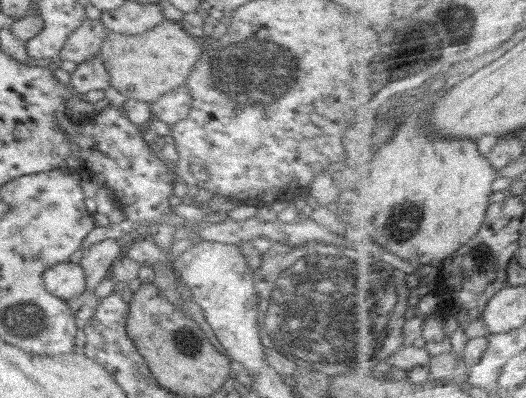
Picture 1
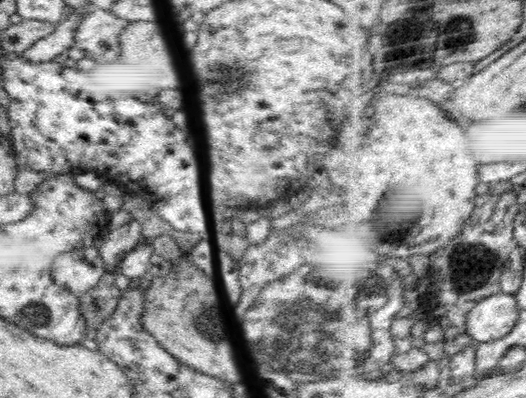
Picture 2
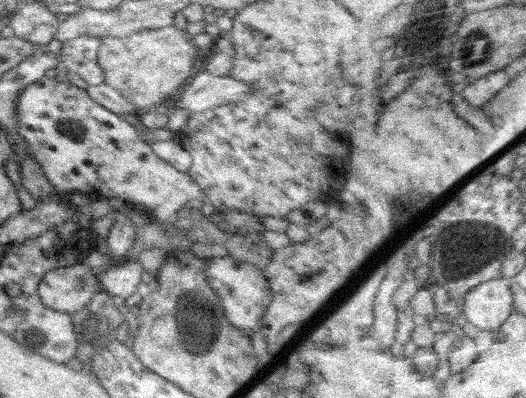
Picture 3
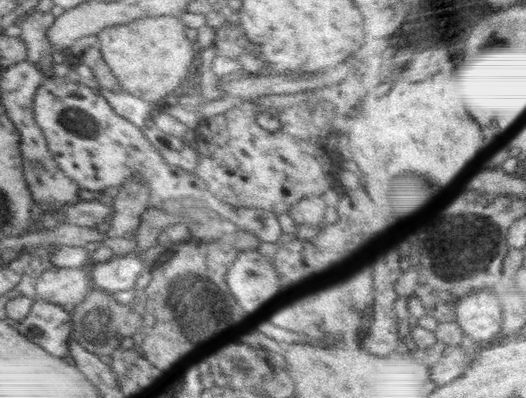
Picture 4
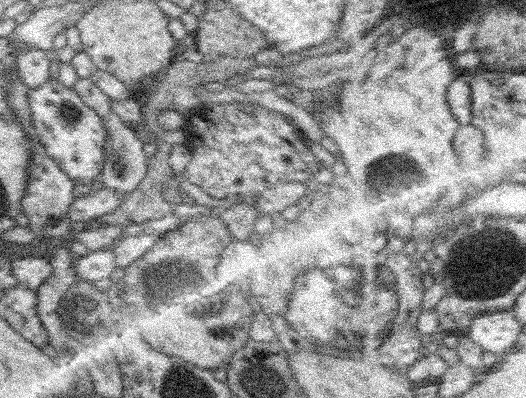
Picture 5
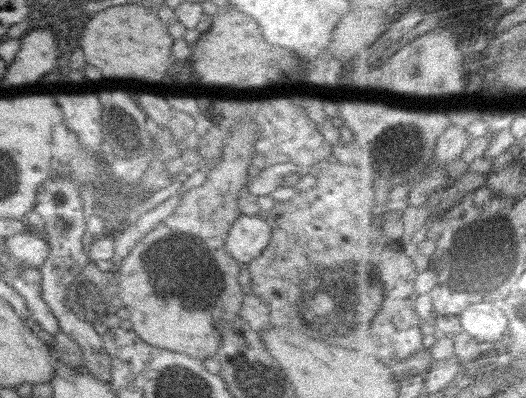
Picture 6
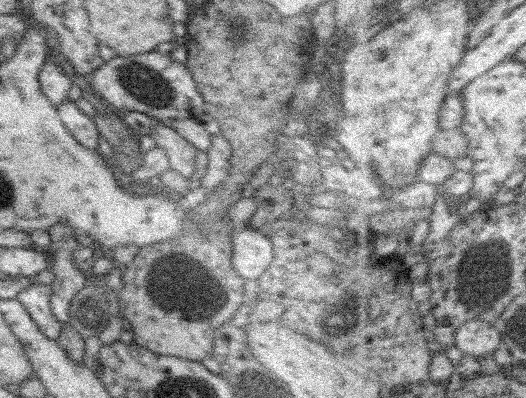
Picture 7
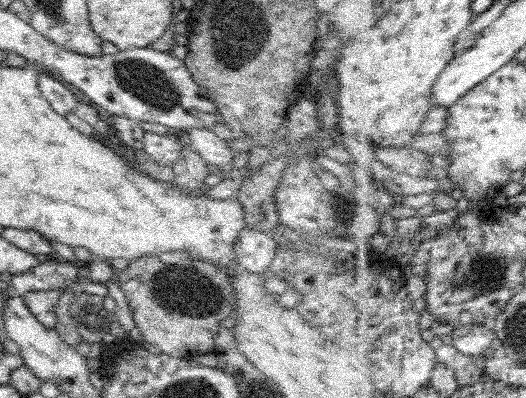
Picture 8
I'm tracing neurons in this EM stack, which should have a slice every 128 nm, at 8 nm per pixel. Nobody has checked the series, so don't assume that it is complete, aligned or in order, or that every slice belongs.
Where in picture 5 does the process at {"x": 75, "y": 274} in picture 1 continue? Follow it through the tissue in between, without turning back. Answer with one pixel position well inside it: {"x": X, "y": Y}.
{"x": 32, "y": 273}

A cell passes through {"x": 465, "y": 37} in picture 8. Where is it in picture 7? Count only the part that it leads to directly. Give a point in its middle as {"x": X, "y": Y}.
{"x": 492, "y": 17}

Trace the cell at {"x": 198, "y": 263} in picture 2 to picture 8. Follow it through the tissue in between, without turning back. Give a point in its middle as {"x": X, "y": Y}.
{"x": 254, "y": 250}

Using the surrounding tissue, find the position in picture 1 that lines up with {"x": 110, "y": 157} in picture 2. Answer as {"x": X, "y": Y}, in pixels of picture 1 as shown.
{"x": 96, "y": 161}

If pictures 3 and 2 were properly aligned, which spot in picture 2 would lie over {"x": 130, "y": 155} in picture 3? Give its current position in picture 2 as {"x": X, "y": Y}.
{"x": 151, "y": 136}

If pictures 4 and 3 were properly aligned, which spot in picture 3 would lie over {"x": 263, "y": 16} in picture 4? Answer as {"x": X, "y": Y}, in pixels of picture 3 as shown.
{"x": 259, "y": 20}

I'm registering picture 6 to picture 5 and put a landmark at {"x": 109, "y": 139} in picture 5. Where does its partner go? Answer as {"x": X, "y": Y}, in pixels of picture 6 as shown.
{"x": 116, "y": 114}

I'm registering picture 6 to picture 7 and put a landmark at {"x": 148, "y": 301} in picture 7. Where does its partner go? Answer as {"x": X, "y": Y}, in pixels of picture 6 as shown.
{"x": 148, "y": 288}

